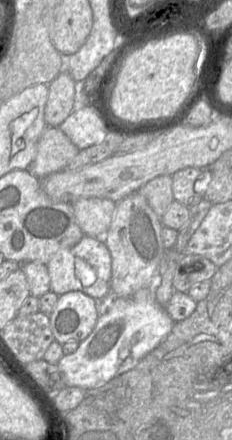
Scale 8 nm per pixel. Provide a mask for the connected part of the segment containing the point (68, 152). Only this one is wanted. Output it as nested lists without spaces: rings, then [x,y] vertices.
[[[47,126],[39,139],[36,156],[28,170],[39,179],[45,179],[64,170],[79,151],[59,127]]]

